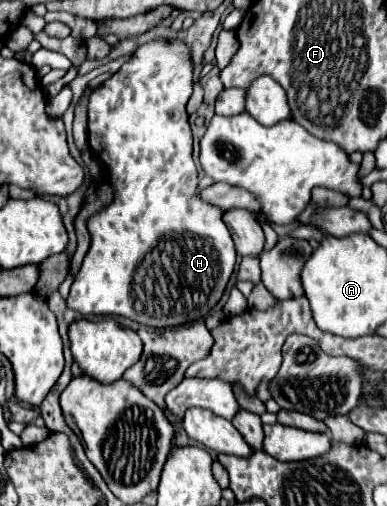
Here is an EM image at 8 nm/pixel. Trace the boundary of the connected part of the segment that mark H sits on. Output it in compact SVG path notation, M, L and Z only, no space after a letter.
M152 39L150 43L140 45L134 55L120 67L118 73L114 73L110 79L106 79L100 87L96 87L88 99L88 145L92 155L104 163L108 175L110 175L110 185L114 189L114 199L110 205L102 207L98 213L94 213L88 219L88 231L92 235L90 249L82 261L80 271L76 273L76 279L72 283L70 295L68 295L68 307L84 313L84 315L122 315L132 321L138 321L140 325L148 327L180 327L194 323L198 317L206 317L208 311L220 301L226 283L234 271L236 265L236 251L234 251L234 241L230 237L228 227L222 221L222 209L208 205L208 201L200 201L198 197L198 173L196 165L192 161L192 133L188 125L188 115L186 115L186 103L192 95L192 51L190 47L180 41L180 39Z

